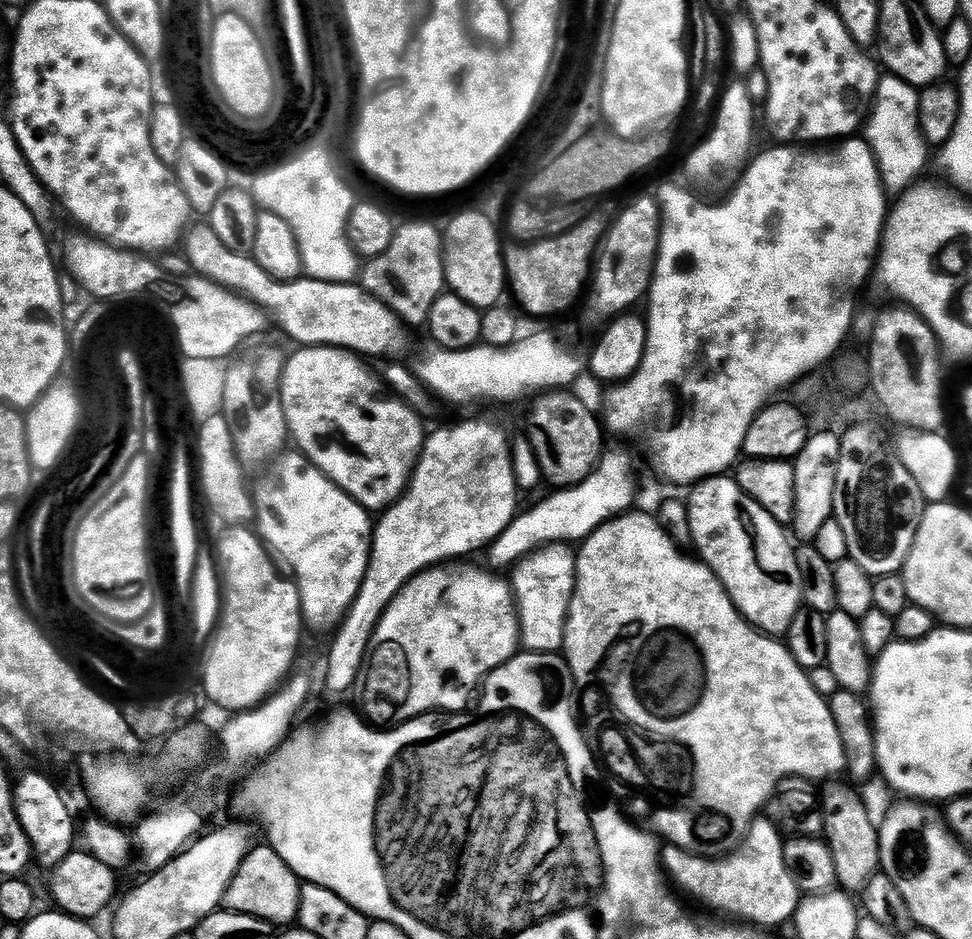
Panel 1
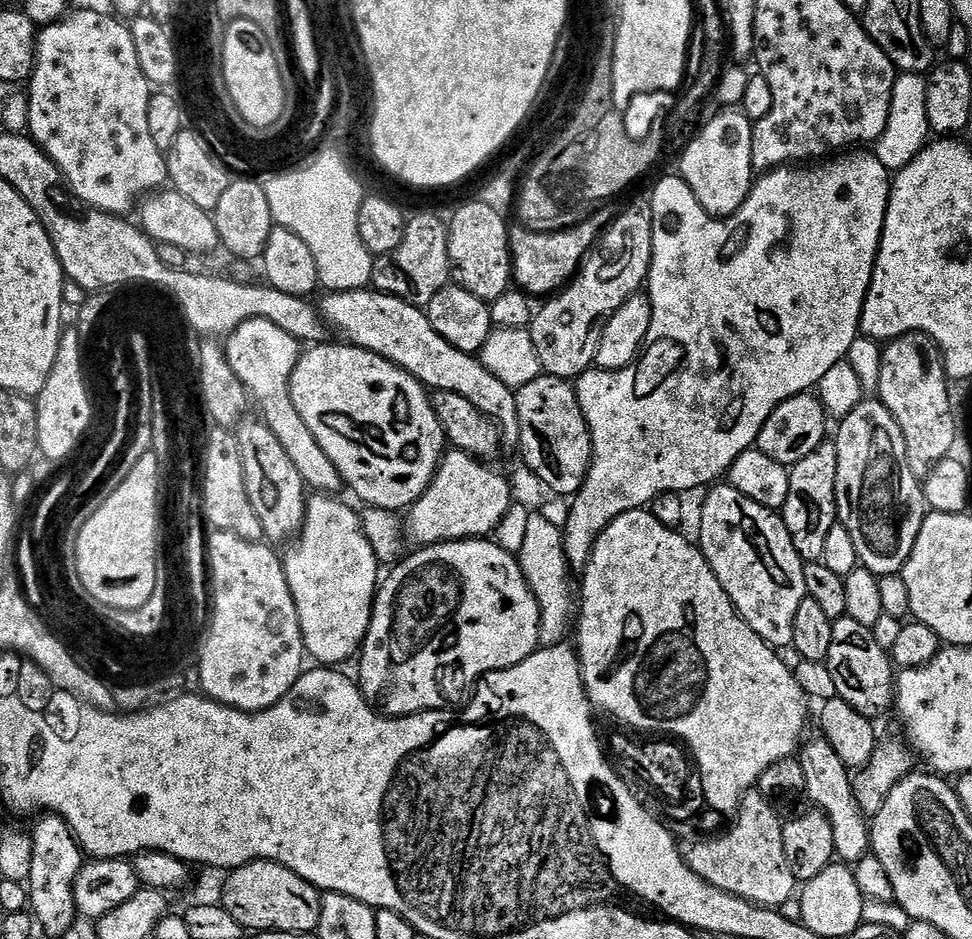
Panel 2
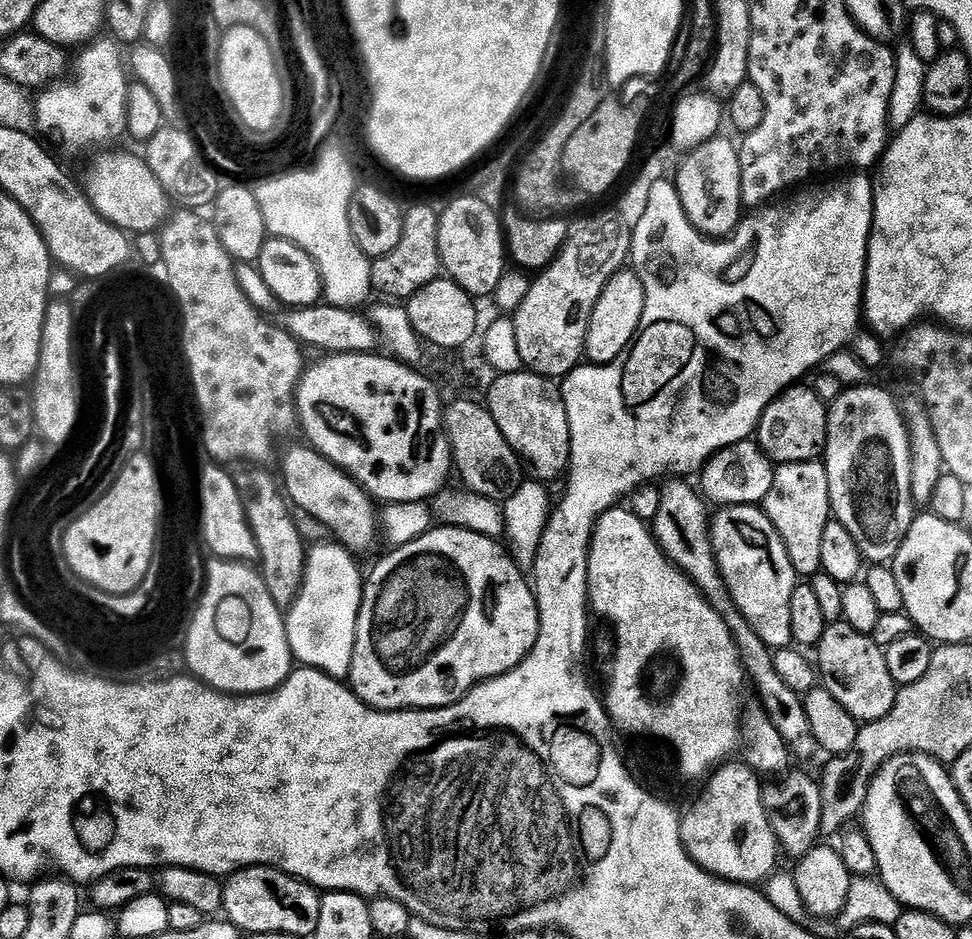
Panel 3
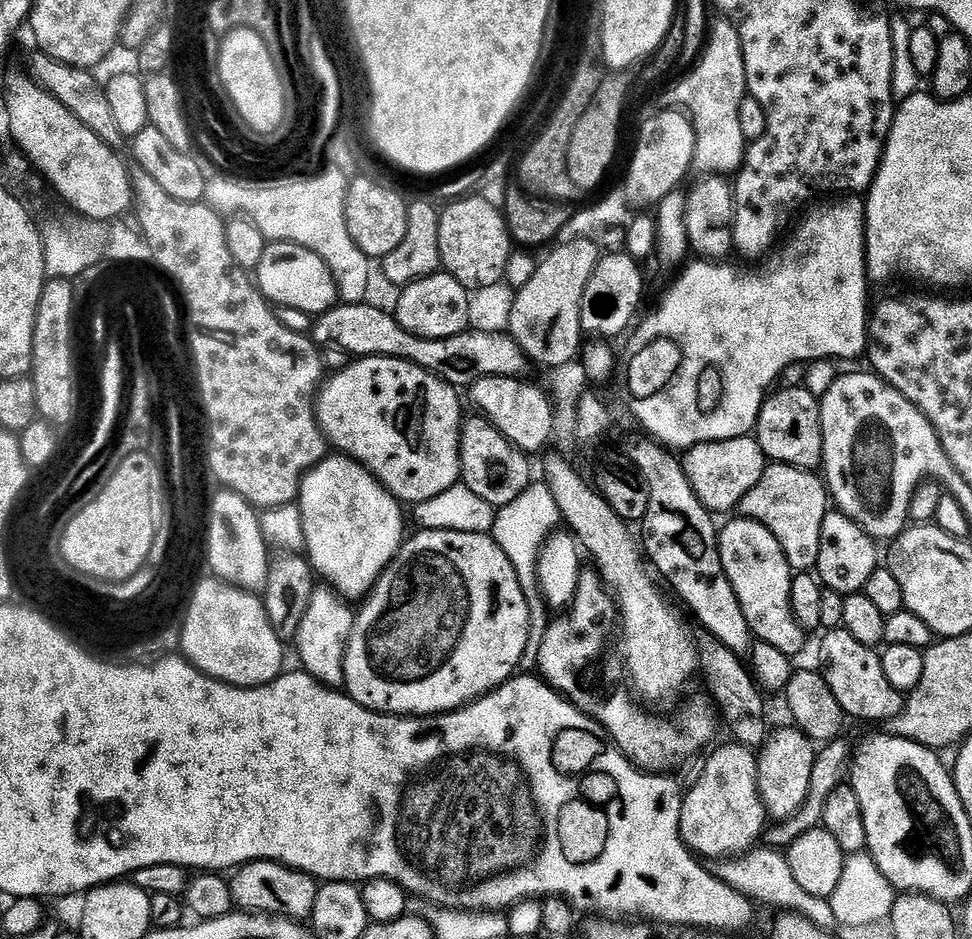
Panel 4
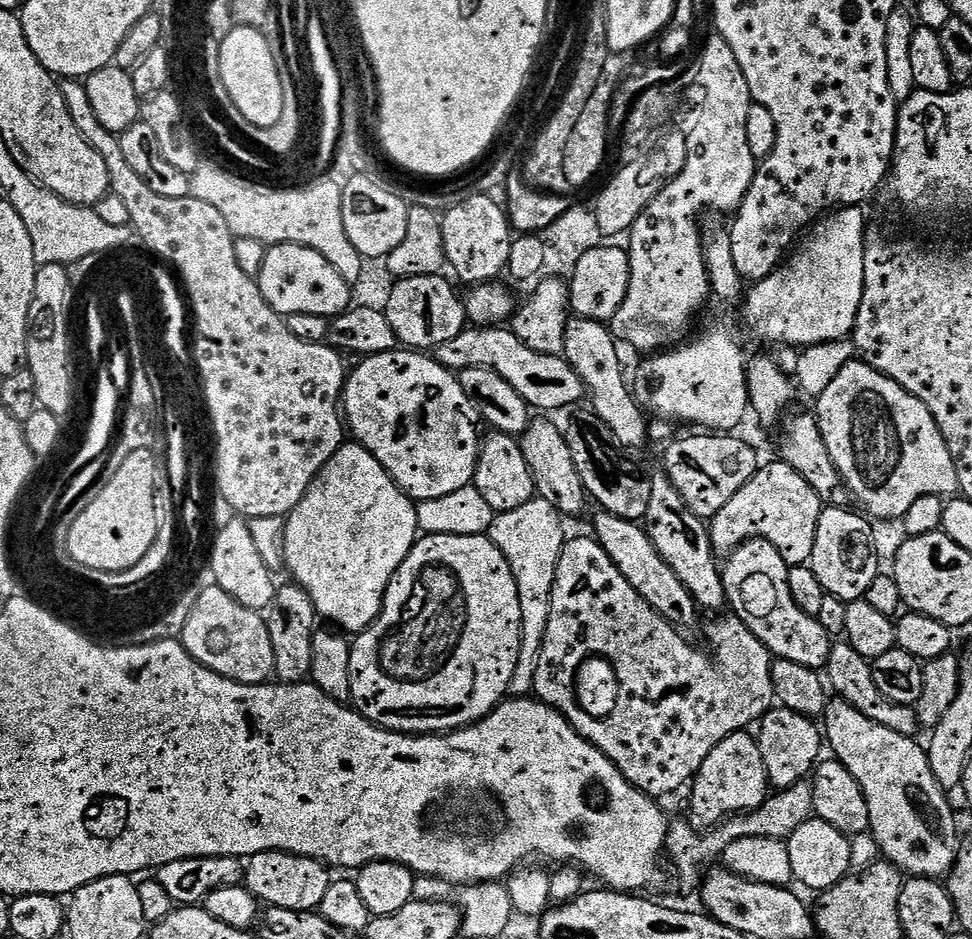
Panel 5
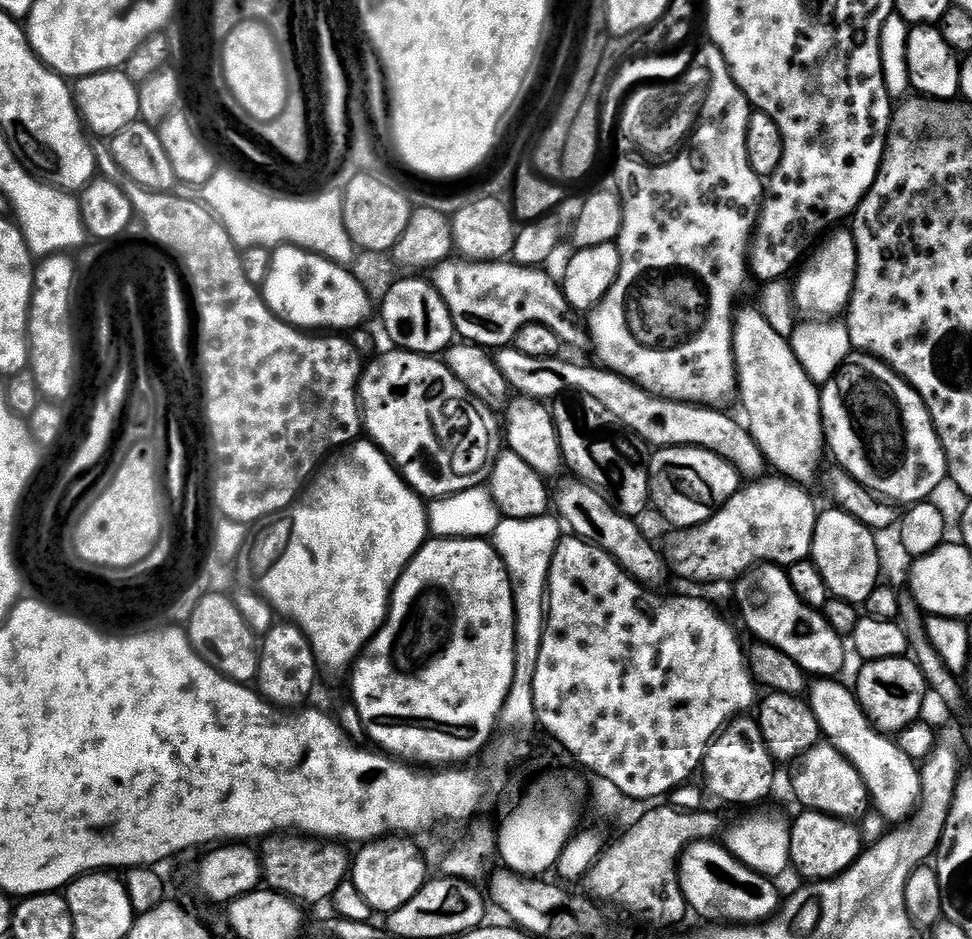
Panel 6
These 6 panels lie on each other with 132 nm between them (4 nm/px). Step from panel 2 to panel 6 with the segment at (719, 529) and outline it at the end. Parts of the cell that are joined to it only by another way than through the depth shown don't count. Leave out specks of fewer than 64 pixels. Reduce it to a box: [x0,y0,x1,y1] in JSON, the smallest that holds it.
[734,564,845,678]

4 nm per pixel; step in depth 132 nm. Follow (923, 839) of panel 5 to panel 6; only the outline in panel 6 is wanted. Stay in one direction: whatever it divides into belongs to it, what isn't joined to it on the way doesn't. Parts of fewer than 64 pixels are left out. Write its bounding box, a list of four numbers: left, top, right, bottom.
[806,678,920,822]

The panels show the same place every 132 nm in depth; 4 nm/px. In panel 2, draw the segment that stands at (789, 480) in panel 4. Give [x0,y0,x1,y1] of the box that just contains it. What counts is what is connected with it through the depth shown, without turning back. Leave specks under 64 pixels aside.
[782,442,838,562]

